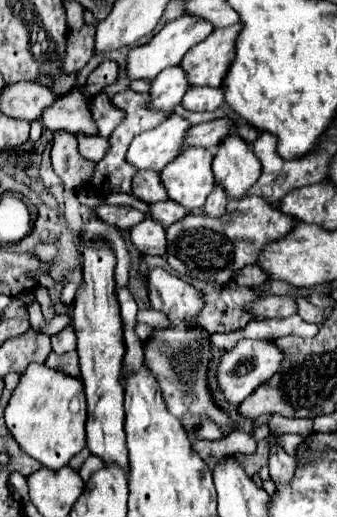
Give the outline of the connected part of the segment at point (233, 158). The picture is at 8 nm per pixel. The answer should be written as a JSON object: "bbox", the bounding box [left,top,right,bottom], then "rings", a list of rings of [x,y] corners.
{"bbox":[212,130,260,200],"rings":[[[234,130],[234,134],[226,134],[222,146],[218,146],[218,152],[212,160],[212,172],[228,196],[240,200],[246,196],[246,190],[258,180],[260,162],[248,142],[242,140]]]}

